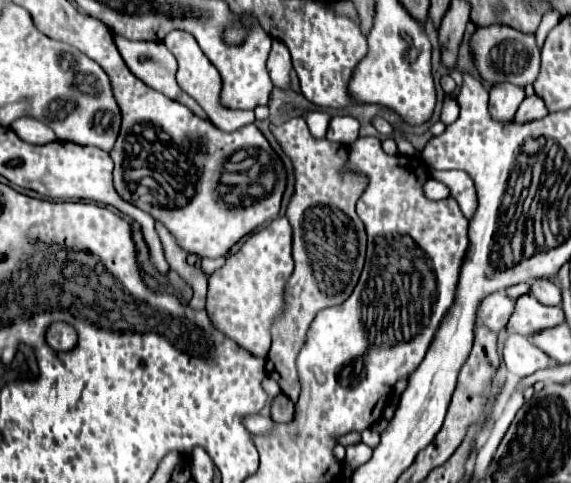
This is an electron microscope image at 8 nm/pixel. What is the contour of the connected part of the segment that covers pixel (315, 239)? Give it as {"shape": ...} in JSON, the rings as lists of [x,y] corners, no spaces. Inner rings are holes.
{"shape":[[[302,118],[274,126],[272,134],[294,166],[294,194],[286,210],[292,224],[294,272],[284,288],[284,310],[270,328],[272,348],[266,358],[266,372],[280,384],[282,392],[296,402],[300,394],[296,356],[306,342],[308,326],[318,310],[338,306],[352,294],[364,266],[366,232],[354,206],[366,188],[366,178],[344,172],[348,148],[326,138],[314,138]]]}

